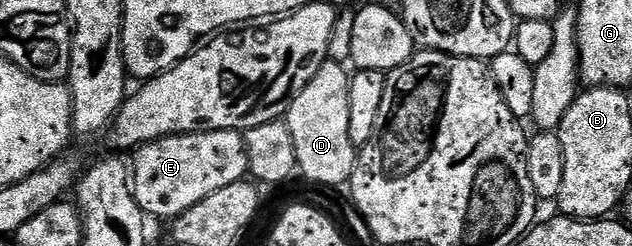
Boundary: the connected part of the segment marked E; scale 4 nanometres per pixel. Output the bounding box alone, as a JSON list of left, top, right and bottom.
[132,130,250,220]

